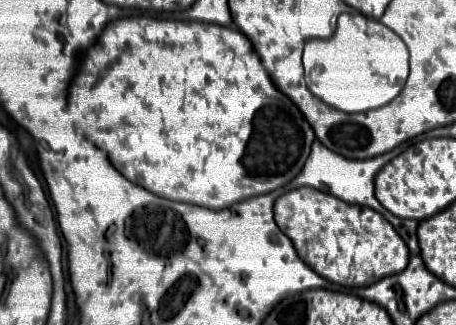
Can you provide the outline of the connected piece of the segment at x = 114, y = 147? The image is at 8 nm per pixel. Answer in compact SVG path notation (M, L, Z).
M131 16L131 18L119 18L119 20L109 22L109 26L105 26L97 34L95 44L89 46L89 50L85 52L83 60L79 62L77 74L73 76L73 80L67 88L67 106L63 110L59 110L63 124L65 124L65 112L69 114L69 120L79 128L79 132L87 140L93 140L95 146L105 150L113 168L119 174L123 174L129 182L133 182L161 198L197 204L197 206L211 208L211 210L229 208L231 204L241 202L245 198L251 198L257 194L267 194L267 192L273 192L273 190L285 186L289 180L293 180L301 172L301 168L309 156L311 144L315 140L311 126L307 124L303 114L297 110L297 106L283 92L279 92L275 88L275 84L271 82L265 66L261 64L261 60L255 54L247 36L241 34L239 30L233 30L227 26L217 26L217 24L205 24L205 22L157 20L157 18L149 18L149 16Z

